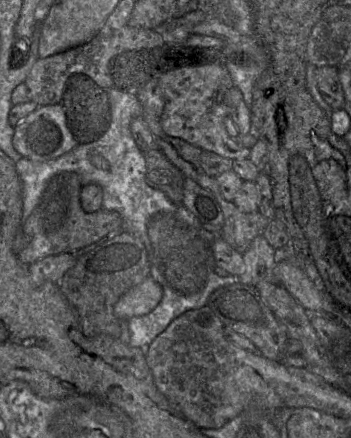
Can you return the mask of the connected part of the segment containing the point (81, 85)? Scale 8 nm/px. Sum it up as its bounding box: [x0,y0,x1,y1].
[61,74,111,144]

